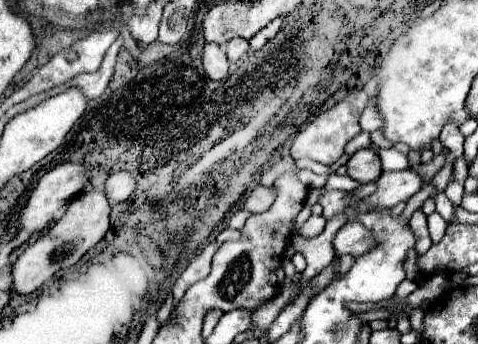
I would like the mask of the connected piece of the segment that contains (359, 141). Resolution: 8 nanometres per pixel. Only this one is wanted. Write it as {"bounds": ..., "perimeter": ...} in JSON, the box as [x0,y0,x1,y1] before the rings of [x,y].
{"bounds":[345,132,371,154],"perimeter":[[[361,132],[359,136],[355,136],[347,146],[345,146],[345,154],[353,154],[355,150],[361,150],[361,148],[371,148],[371,138],[367,132]]]}

